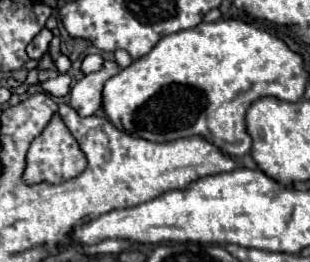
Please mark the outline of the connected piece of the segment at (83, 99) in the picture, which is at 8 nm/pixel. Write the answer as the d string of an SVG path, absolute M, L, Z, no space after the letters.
M107 60L103 64L103 70L85 74L69 92L71 100L69 106L79 114L79 116L91 116L101 108L101 90L103 84L119 72L119 66L115 60Z

